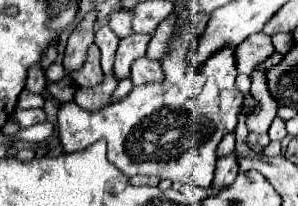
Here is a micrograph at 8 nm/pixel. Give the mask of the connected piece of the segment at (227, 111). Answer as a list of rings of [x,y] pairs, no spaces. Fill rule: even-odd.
[[[195,16],[189,20],[189,28],[183,28],[183,40],[175,44],[175,52],[163,60],[163,72],[165,82],[163,84],[145,84],[143,88],[135,86],[121,102],[109,104],[97,112],[87,112],[79,108],[75,102],[65,102],[59,108],[59,140],[63,144],[65,152],[77,152],[85,150],[93,144],[93,140],[107,140],[109,148],[109,162],[117,166],[125,176],[135,174],[153,174],[159,178],[167,178],[171,182],[183,182],[183,184],[199,184],[199,188],[209,188],[213,180],[215,170],[215,150],[221,138],[227,132],[233,132],[237,126],[237,116],[241,112],[243,94],[235,88],[235,56],[233,48],[223,48],[221,52],[213,54],[205,64],[191,66],[185,62],[185,54],[189,46],[195,46],[193,40],[199,38],[203,32],[203,26],[207,24],[209,16]]]

